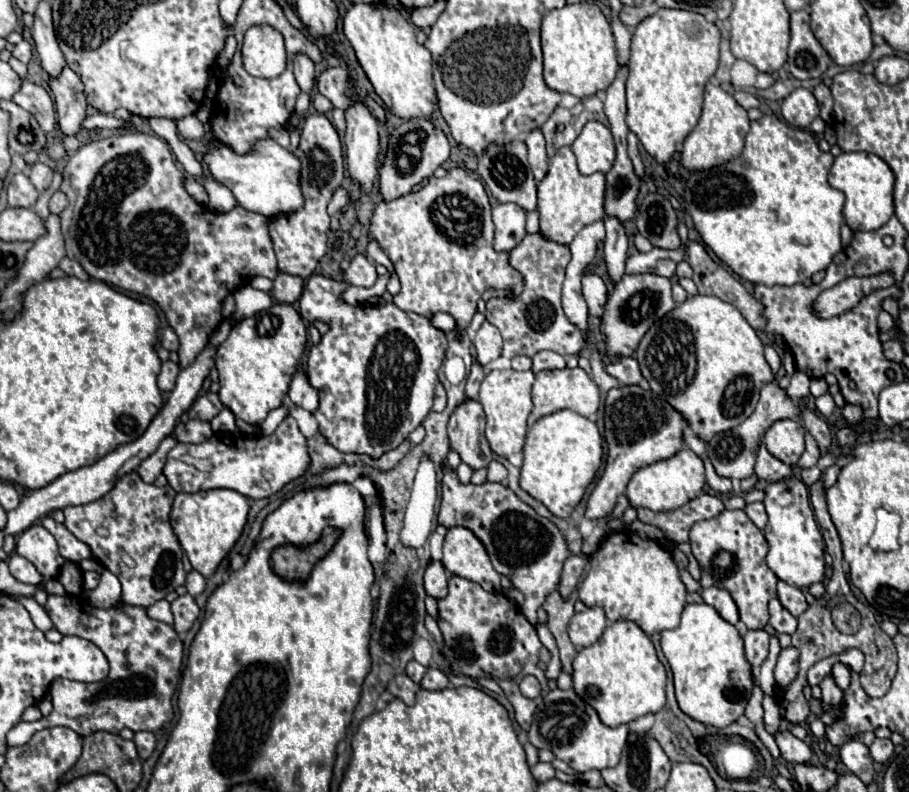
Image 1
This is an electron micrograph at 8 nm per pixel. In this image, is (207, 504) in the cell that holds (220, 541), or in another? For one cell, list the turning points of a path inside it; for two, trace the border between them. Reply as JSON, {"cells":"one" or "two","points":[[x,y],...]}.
{"cells":"one","points":[[218,526]]}

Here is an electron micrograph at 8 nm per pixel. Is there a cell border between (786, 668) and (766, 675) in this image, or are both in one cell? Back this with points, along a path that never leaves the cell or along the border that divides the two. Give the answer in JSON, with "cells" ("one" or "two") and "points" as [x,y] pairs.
{"cells":"two","points":[[777,689],[774,670],[778,658],[780,657],[781,649]]}

